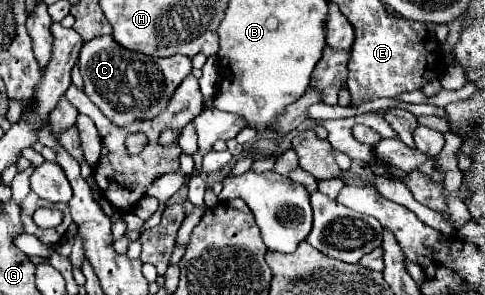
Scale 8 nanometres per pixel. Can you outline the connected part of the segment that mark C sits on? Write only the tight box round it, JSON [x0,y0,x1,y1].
[80,36,190,126]

